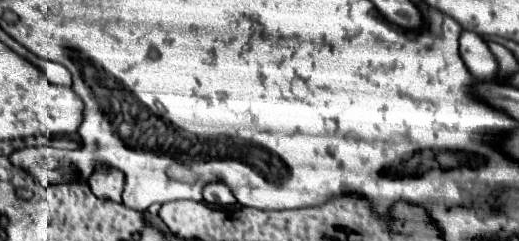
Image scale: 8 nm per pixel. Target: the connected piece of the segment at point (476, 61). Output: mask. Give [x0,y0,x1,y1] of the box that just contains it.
[459,31,497,81]

